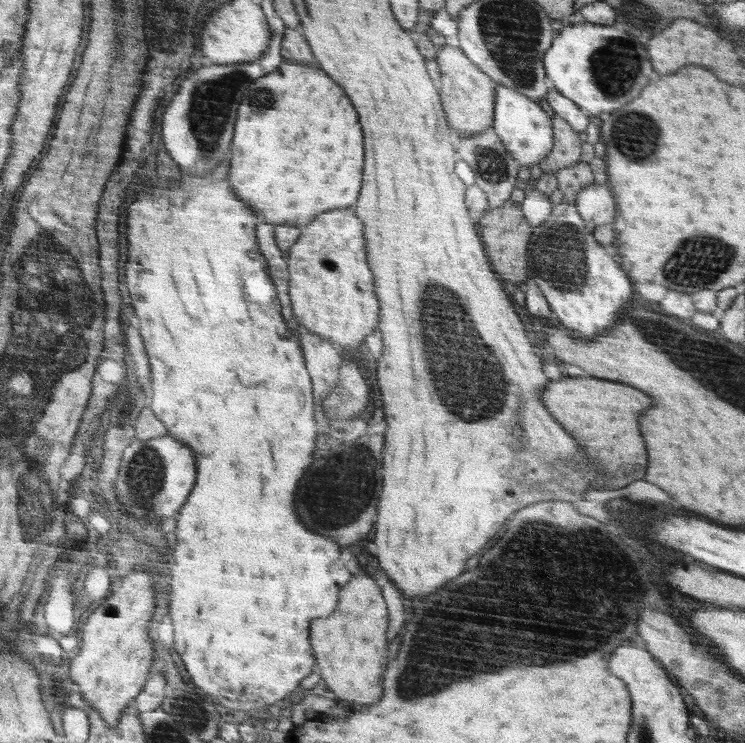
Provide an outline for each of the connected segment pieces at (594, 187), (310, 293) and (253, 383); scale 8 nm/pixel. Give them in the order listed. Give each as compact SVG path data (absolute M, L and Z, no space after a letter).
M592 183L585 186L578 193L575 200L579 215L584 220L589 220L593 226L608 224L614 220L616 214L616 204L612 194L608 192L606 184Z
M350 208L317 216L288 250L292 314L306 330L331 340L340 349L358 348L378 326L378 300L366 262L364 225Z
M184 174L183 178L179 182L172 182L172 185L168 185L163 182L161 186L156 189L145 188L145 190L140 191L136 197L136 201L131 204L131 207L128 211L128 220L127 224L127 235L128 235L128 260L126 263L126 282L127 287L132 298L132 306L134 307L134 312L136 312L136 324L139 327L139 333L142 337L145 351L147 352L149 358L149 369L151 370L151 382L150 382L150 395L147 396L147 405L152 410L152 413L160 419L164 426L166 427L167 434L174 436L176 440L180 440L180 443L188 445L188 449L192 449L192 453L196 454L195 461L198 466L198 476L200 480L195 480L196 488L192 488L190 498L187 499L187 502L183 504L183 507L176 514L177 526L176 526L176 548L171 551L170 561L172 566L170 567L170 598L168 608L170 608L170 614L168 615L168 620L170 620L174 626L174 644L176 644L176 652L182 656L184 664L186 664L186 670L190 672L192 676L192 682L206 690L208 694L212 694L212 698L232 710L242 710L248 714L258 713L259 711L264 711L270 708L271 704L276 704L276 702L282 702L290 692L296 690L296 686L300 684L308 675L316 668L318 660L316 660L314 648L310 648L310 622L314 618L326 618L334 612L334 608L338 606L338 594L344 590L344 586L348 584L350 580L350 572L346 570L344 562L340 562L340 547L339 544L330 537L320 536L316 534L311 528L306 528L300 518L296 516L296 510L294 510L294 494L296 492L296 484L300 480L300 476L306 472L306 468L312 464L312 452L314 452L314 442L316 442L316 424L314 424L314 402L315 398L312 398L312 386L310 384L310 376L306 372L306 367L304 366L304 358L302 358L302 350L300 350L300 344L298 340L294 338L294 334L290 330L290 327L286 325L282 316L280 316L280 302L276 300L276 290L272 282L271 276L269 275L267 269L266 257L260 252L258 248L258 243L255 237L255 230L258 224L263 222L263 216L261 212L254 214L247 204L240 202L238 196L233 193L233 190L230 188L229 175L227 178L219 182L212 181L211 174L207 176L190 176Z

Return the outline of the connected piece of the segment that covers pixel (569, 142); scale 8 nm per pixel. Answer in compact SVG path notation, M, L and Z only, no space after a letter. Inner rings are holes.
M554 115L552 124L555 124L555 148L538 166L542 172L555 174L563 168L568 168L580 161L580 138L571 124L563 117Z

